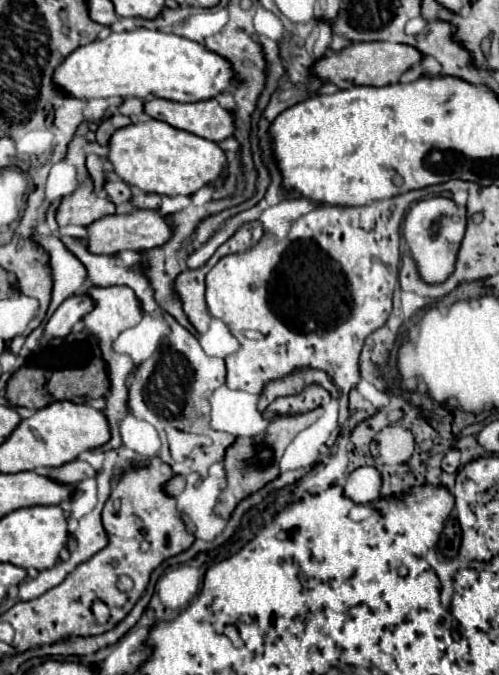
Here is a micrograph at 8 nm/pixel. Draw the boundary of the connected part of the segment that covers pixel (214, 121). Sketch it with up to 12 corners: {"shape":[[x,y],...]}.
{"shape":[[153,98],[155,120],[213,142],[233,134],[215,98],[185,104]]}

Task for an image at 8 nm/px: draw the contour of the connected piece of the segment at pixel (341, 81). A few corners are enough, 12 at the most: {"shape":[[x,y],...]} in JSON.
{"shape":[[359,42],[313,74],[337,88],[387,86],[421,62],[407,44]]}

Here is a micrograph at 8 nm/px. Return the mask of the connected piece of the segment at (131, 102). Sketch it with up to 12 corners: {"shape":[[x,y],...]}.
{"shape":[[127,98],[119,112],[143,118],[137,98]]}

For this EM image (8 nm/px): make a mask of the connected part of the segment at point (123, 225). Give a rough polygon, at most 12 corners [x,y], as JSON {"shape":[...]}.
{"shape":[[155,210],[87,226],[91,254],[149,250],[171,230]]}

